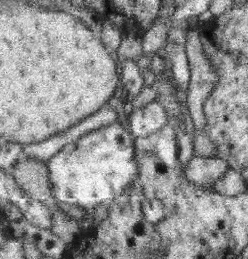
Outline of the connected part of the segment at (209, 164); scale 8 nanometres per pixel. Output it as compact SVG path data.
M194 155L184 166L184 174L191 183L212 186L229 171L230 163L219 157L208 158Z

